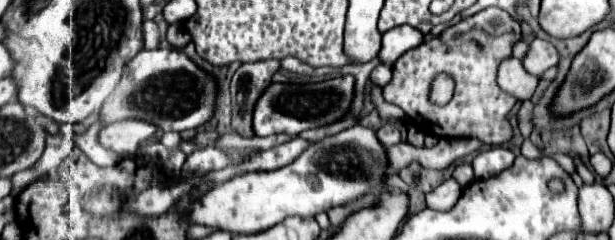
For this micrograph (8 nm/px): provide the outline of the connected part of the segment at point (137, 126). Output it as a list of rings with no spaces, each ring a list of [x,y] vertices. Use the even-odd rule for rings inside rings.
[[[127,118],[105,126],[99,132],[99,142],[105,148],[117,152],[121,158],[133,158],[139,146],[157,130],[159,128],[151,122],[143,122],[139,118]]]

